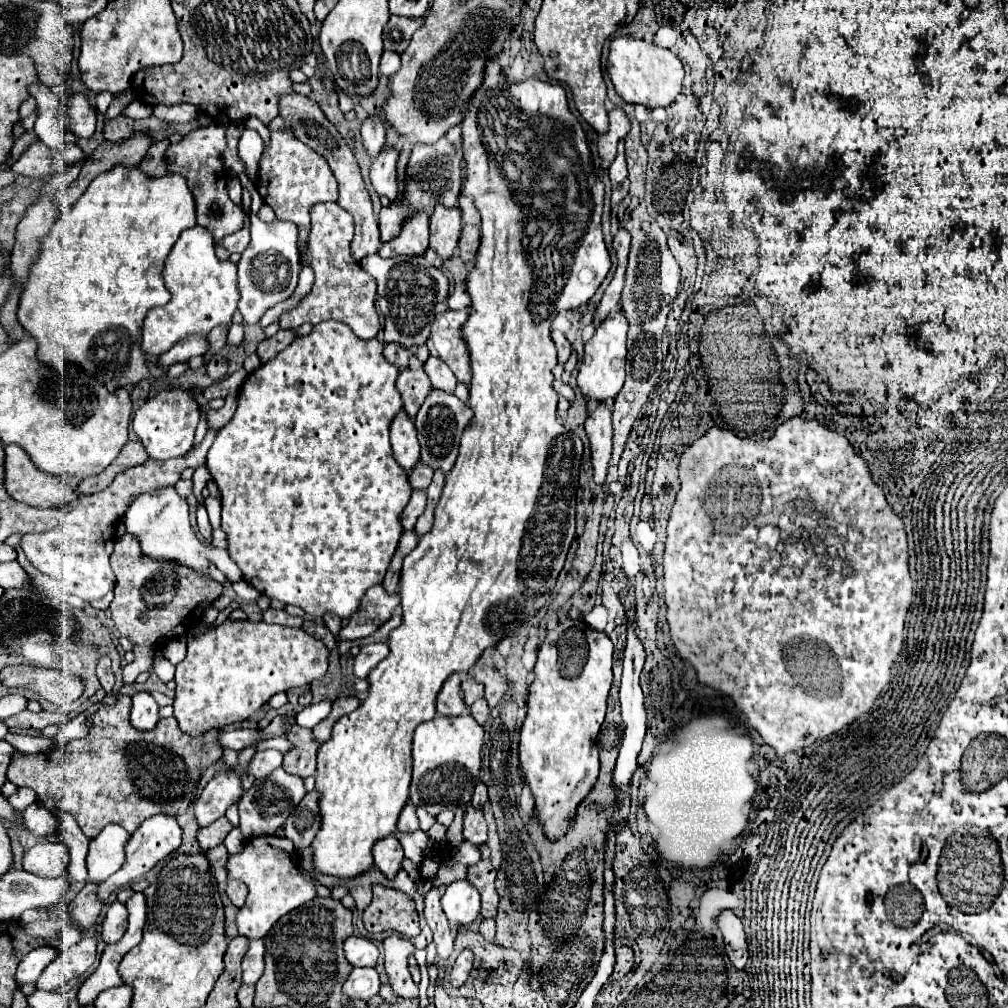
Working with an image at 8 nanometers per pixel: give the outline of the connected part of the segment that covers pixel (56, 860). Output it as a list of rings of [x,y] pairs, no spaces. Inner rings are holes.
[[[36,844],[34,848],[26,850],[26,854],[22,858],[24,870],[38,874],[38,876],[44,876],[44,878],[58,878],[64,870],[50,870],[50,864],[56,864],[56,868],[68,866],[70,854],[44,854],[42,846],[44,844]]]

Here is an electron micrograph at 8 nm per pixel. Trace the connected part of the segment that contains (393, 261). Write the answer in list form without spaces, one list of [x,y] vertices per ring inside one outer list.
[[[378,254],[364,258],[360,266],[378,282],[378,306],[384,314],[384,342],[394,342],[404,348],[426,344],[432,318],[448,308],[448,278],[442,274],[442,270],[434,266],[416,270],[416,266],[412,266],[404,256],[380,258]]]

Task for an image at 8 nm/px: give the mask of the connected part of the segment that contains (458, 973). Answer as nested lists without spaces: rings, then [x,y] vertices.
[[[466,948],[466,950],[462,950],[462,954],[456,958],[456,964],[454,964],[454,968],[452,968],[452,974],[450,974],[452,986],[454,986],[454,988],[460,988],[460,986],[466,982],[470,970],[472,970],[472,952]]]

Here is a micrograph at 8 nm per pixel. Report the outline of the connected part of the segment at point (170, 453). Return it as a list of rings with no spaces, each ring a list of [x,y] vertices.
[[[172,386],[172,388],[162,388],[154,398],[150,398],[144,406],[140,406],[134,414],[132,428],[138,434],[140,442],[144,444],[146,452],[154,460],[168,460],[168,458],[178,458],[180,454],[186,454],[192,448],[194,442],[194,430],[200,420],[200,406],[194,398],[190,388],[182,386]]]

